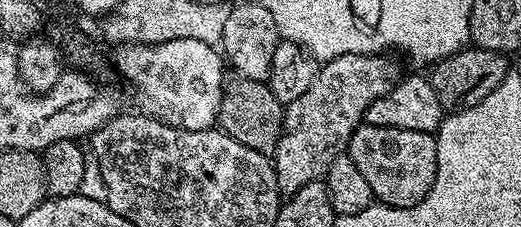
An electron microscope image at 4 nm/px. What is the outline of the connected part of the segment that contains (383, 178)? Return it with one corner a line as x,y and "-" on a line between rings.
364,123
353,131
345,153
369,183
374,200
398,209
408,209
421,203
427,194
428,183
435,177
437,143
430,133

